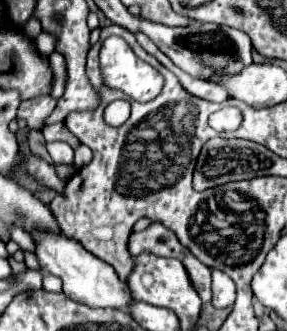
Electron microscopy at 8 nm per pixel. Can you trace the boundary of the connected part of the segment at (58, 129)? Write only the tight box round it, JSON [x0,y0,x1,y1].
[43,122,79,148]

